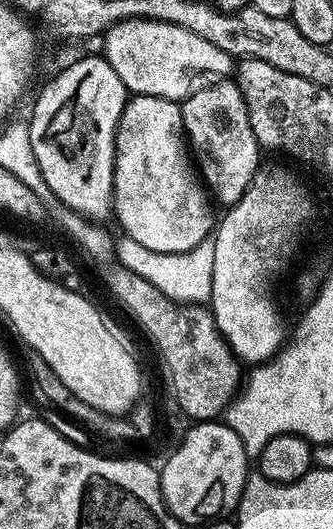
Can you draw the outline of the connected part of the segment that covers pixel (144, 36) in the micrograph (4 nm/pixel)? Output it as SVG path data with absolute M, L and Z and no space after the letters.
M128 17L111 25L103 34L103 41L103 56L107 57L110 67L114 67L118 79L122 79L132 95L154 95L180 103L192 92L195 77L216 73L212 75L224 79L234 69L234 58L222 51L222 47L214 47L210 39L202 39L202 35L186 31L186 27L165 21Z

